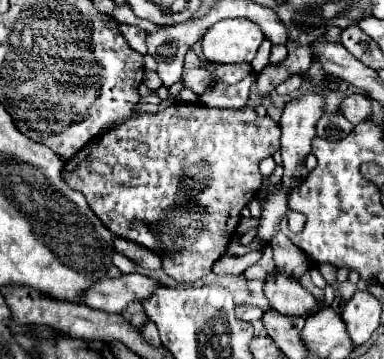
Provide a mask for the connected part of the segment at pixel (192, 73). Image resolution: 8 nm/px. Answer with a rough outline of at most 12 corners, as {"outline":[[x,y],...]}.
{"outline":[[185,69],[180,81],[201,95],[215,79],[209,70]]}

